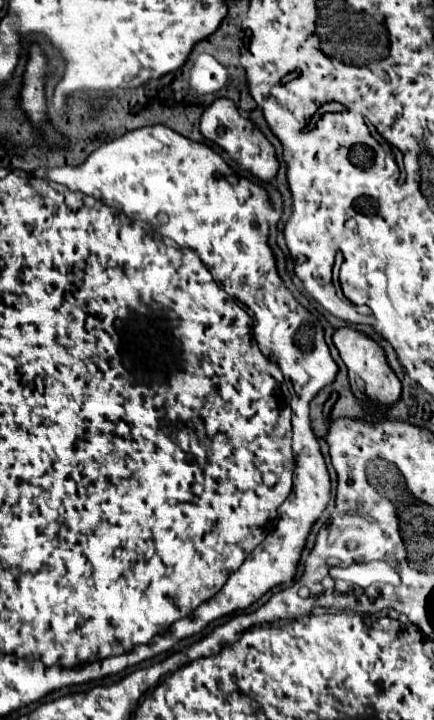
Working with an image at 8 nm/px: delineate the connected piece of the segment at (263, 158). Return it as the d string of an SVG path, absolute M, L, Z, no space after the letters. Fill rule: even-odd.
M217 99L215 103L211 103L203 117L201 117L201 133L205 139L211 139L213 143L217 143L221 149L227 151L229 159L243 167L245 171L253 173L257 179L261 181L271 181L275 175L277 175L277 169L279 169L279 163L277 163L277 157L275 157L275 149L273 145L265 139L265 135L249 121L249 119L243 119L237 111L237 107L227 101L227 99Z

